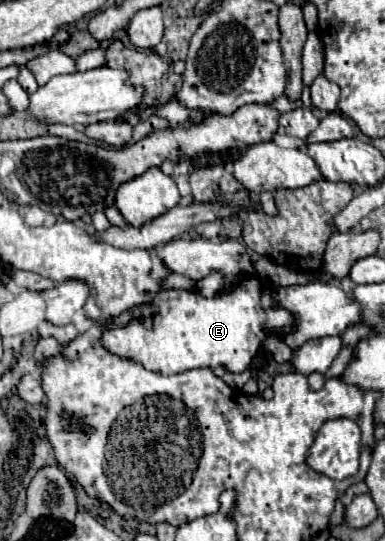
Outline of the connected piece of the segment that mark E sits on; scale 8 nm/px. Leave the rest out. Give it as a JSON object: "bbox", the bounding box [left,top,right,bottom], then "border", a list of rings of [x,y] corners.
{"bbox":[103,278,295,374],"border":[[[245,278],[237,288],[229,292],[221,292],[213,298],[201,296],[197,290],[161,290],[153,304],[159,308],[155,316],[149,320],[135,320],[129,326],[113,328],[103,332],[103,344],[109,352],[119,354],[123,358],[133,358],[141,362],[147,370],[161,372],[161,374],[179,374],[193,368],[217,368],[225,366],[229,372],[245,372],[251,360],[261,352],[261,344],[265,340],[265,332],[275,332],[285,336],[293,330],[295,318],[285,310],[279,308],[273,300],[273,292],[265,286],[259,286],[257,278]]]}

